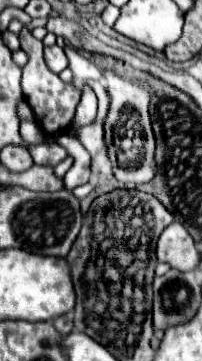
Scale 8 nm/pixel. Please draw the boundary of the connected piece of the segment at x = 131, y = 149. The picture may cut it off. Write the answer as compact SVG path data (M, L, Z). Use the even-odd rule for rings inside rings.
M104 68L102 74L106 82L106 92L110 96L110 108L104 118L104 142L108 148L108 156L120 170L126 168L126 172L130 170L138 172L138 184L150 184L156 174L154 166L156 138L148 112L152 94L140 82L120 78L112 68Z

